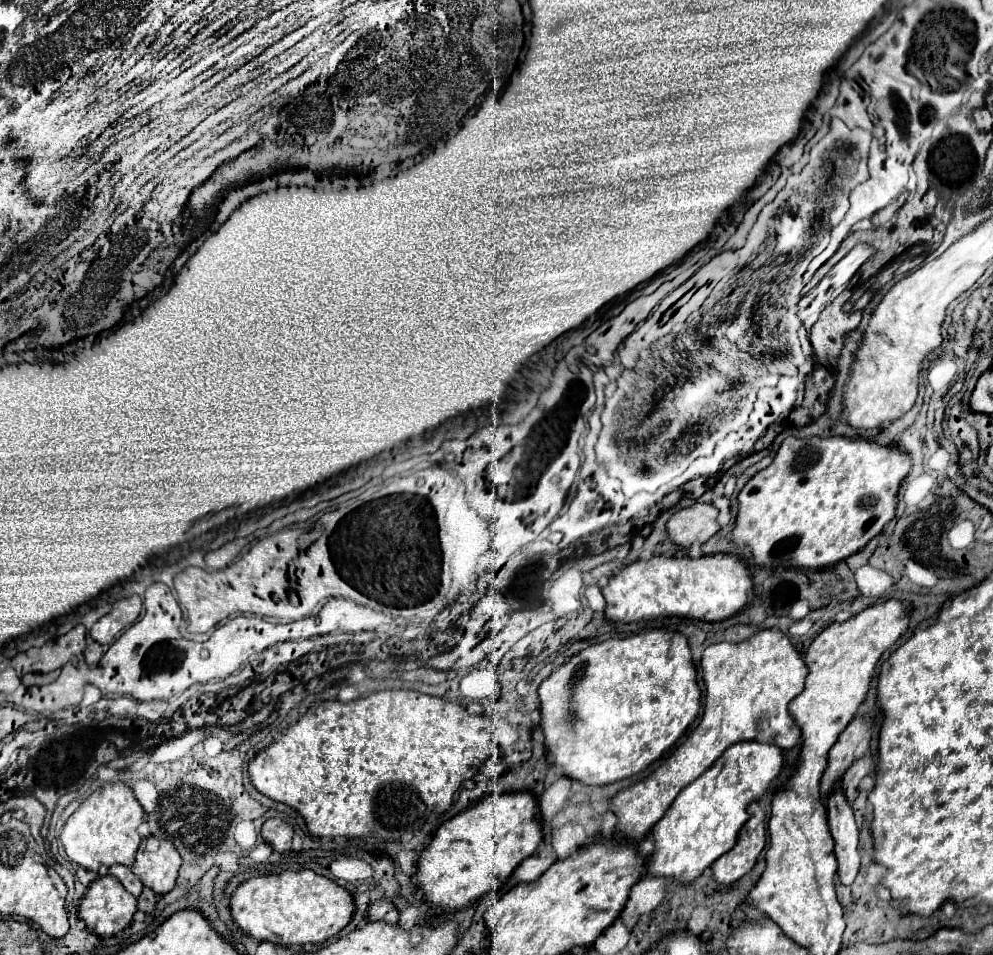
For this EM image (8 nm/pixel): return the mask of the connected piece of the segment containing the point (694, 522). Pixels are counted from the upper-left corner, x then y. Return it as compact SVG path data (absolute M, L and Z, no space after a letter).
M695 502L693 506L683 508L671 516L667 524L669 538L683 548L689 548L695 542L703 544L719 530L717 516L719 510L713 504Z

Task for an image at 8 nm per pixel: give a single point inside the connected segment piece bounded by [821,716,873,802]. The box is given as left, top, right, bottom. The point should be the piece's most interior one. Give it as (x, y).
(854, 740)

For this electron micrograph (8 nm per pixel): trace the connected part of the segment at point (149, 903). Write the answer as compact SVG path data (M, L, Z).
M145 888L145 890L141 892L141 896L139 896L139 910L143 910L143 912L151 912L151 910L155 908L155 904L157 904L157 896L155 896L155 892L153 892L151 888Z

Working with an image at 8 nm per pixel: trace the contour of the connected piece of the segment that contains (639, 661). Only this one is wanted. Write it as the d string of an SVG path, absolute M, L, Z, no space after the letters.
M658 628L645 630L635 634L635 636L609 638L605 642L593 644L593 646L581 650L569 662L565 662L557 670L553 670L553 674L549 678L543 680L543 684L539 686L539 700L541 700L541 728L543 728L543 734L545 734L545 744L553 754L553 764L559 766L561 774L565 774L565 776L569 776L569 778L573 778L581 784L603 786L603 784L611 784L611 782L629 778L629 776L645 770L665 750L669 750L679 740L679 736L687 730L687 726L695 720L699 706L701 706L701 690L697 686L697 672L695 672L695 666L693 666L693 658L691 658L687 638L681 632L671 632L671 630Z

